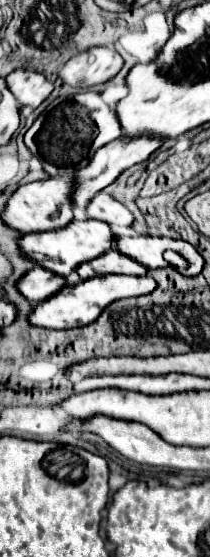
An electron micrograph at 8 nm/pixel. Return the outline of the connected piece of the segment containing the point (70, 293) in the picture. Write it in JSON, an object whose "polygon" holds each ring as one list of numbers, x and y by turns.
{"polygon":[[101,275,93,277,87,281,81,281,71,287,63,287,59,293,55,293,51,299,39,303,35,311,29,315,31,325,37,327,47,327,47,329,73,329,73,327,83,327,93,323,101,311,111,305,113,301,125,299,125,297,139,297,139,295,149,295,157,283,145,275,145,277,131,277,131,275]]}

